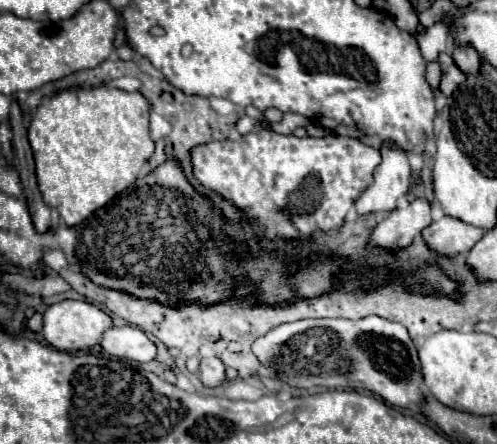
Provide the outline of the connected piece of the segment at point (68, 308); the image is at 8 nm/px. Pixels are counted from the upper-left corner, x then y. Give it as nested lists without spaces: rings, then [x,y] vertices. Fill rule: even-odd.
[[[64,300],[64,302],[56,302],[52,304],[46,312],[44,312],[44,338],[46,342],[56,348],[56,350],[64,350],[64,352],[78,352],[82,348],[92,348],[100,342],[104,330],[112,328],[112,318],[102,312],[100,308],[96,308],[90,302],[82,302],[82,300]]]

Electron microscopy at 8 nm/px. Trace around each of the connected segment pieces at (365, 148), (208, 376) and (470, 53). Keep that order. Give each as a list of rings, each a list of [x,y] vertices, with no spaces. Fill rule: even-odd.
[[[256,128],[236,140],[208,142],[194,148],[192,164],[194,176],[206,188],[230,200],[244,210],[248,218],[264,218],[266,236],[302,238],[310,236],[314,230],[332,230],[344,222],[348,210],[354,206],[354,198],[372,184],[372,172],[380,164],[380,152],[356,138],[340,138],[338,134],[328,134],[324,138],[296,138]]]
[[[212,356],[212,358],[202,358],[200,362],[200,378],[206,386],[220,386],[226,376],[224,376],[224,364],[220,362],[220,358]]]
[[[456,46],[452,52],[452,60],[464,74],[478,74],[480,72],[480,58],[472,46]]]

